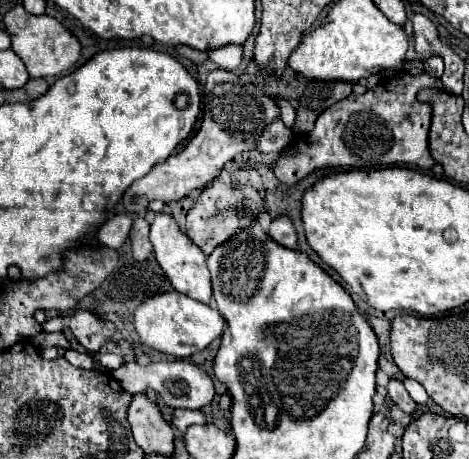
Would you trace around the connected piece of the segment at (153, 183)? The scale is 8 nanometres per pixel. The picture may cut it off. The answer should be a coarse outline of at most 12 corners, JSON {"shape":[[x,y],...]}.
{"shape":[[229,70],[203,84],[203,122],[121,200],[205,188],[245,150],[281,152],[293,132],[263,88]]}

